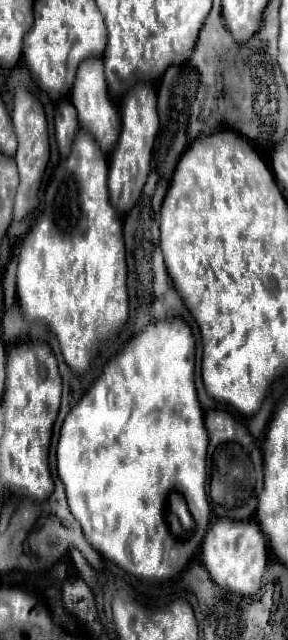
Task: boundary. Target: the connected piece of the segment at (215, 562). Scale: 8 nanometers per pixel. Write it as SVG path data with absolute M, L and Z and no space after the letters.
M216 518L212 520L208 534L202 542L202 562L210 574L210 578L230 592L236 592L240 596L254 596L262 586L262 576L268 562L268 550L266 550L266 538L262 536L258 524L254 520L224 520Z

